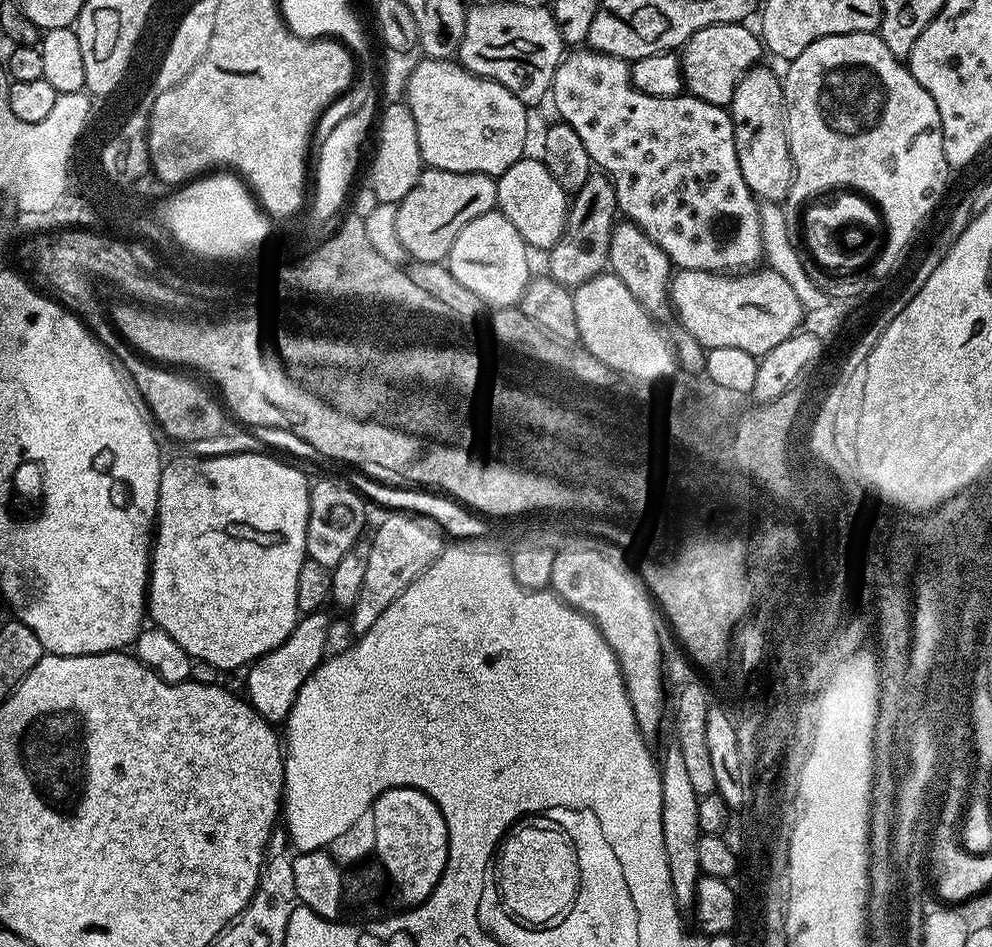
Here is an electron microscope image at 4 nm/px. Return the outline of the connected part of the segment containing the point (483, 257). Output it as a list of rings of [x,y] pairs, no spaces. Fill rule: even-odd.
[[[493,210],[462,226],[462,234],[458,234],[454,246],[450,246],[446,265],[450,274],[462,282],[477,301],[490,304],[493,309],[511,308],[519,305],[530,279],[528,255],[529,246],[522,234],[514,230],[510,218]]]

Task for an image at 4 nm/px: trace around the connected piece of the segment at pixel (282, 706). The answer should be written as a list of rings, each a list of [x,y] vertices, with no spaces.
[[[327,611],[309,612],[301,615],[296,621],[296,628],[274,650],[252,661],[248,672],[248,693],[246,699],[264,720],[273,726],[285,723],[294,706],[294,698],[298,690],[302,690],[302,682],[310,678],[310,674],[326,658],[328,648],[328,616]]]

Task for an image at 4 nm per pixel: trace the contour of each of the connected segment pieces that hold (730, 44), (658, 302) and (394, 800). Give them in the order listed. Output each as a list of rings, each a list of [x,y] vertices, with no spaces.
[[[747,23],[706,26],[706,30],[698,30],[687,40],[682,49],[682,71],[684,74],[684,87],[691,95],[711,104],[731,105],[738,82],[749,70],[761,63],[762,41],[759,35],[753,29],[751,32],[748,27]]]
[[[620,222],[613,228],[608,263],[611,275],[617,276],[624,283],[626,290],[630,290],[634,298],[638,298],[638,302],[652,317],[664,322],[668,312],[670,316],[673,262],[636,224]]]
[[[395,787],[395,792],[388,792],[386,796],[382,796],[382,800],[376,806],[376,828],[382,856],[394,880],[402,888],[404,896],[410,896],[408,900],[424,901],[441,880],[449,854],[449,830],[437,804],[420,790],[414,790],[412,787]]]

